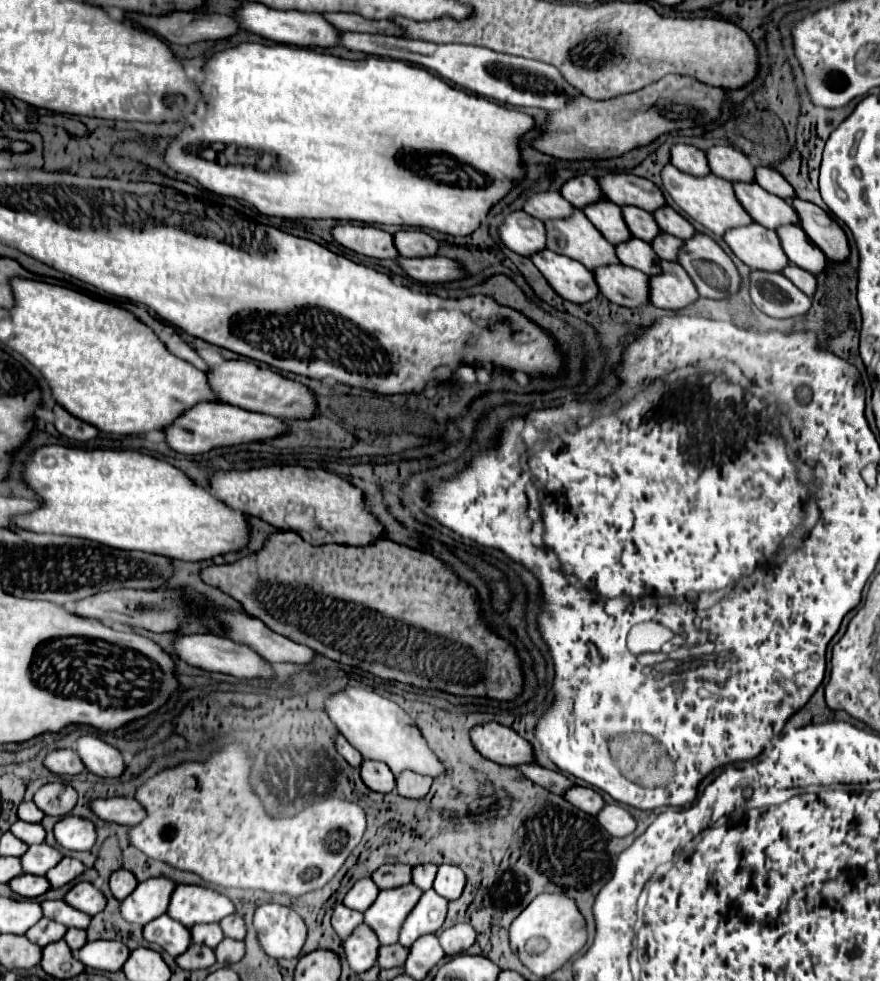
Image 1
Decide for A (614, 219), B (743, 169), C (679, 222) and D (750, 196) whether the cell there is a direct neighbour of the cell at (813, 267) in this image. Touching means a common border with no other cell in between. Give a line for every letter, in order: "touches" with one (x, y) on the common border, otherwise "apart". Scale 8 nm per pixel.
A: apart
B: apart
C: apart
D: touches (787, 224)

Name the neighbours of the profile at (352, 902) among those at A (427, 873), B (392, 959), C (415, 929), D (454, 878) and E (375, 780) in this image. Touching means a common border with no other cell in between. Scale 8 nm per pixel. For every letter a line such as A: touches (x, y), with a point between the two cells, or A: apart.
A: apart
B: apart
C: apart
D: apart
E: apart

